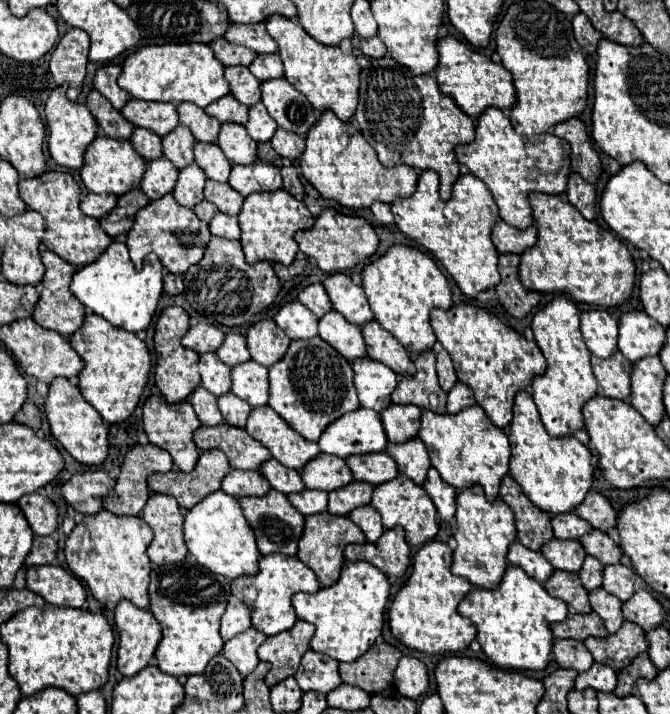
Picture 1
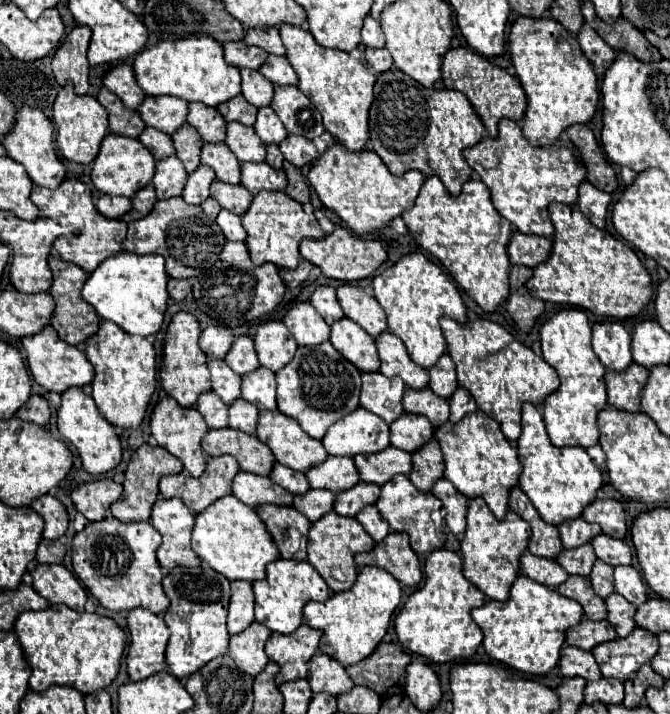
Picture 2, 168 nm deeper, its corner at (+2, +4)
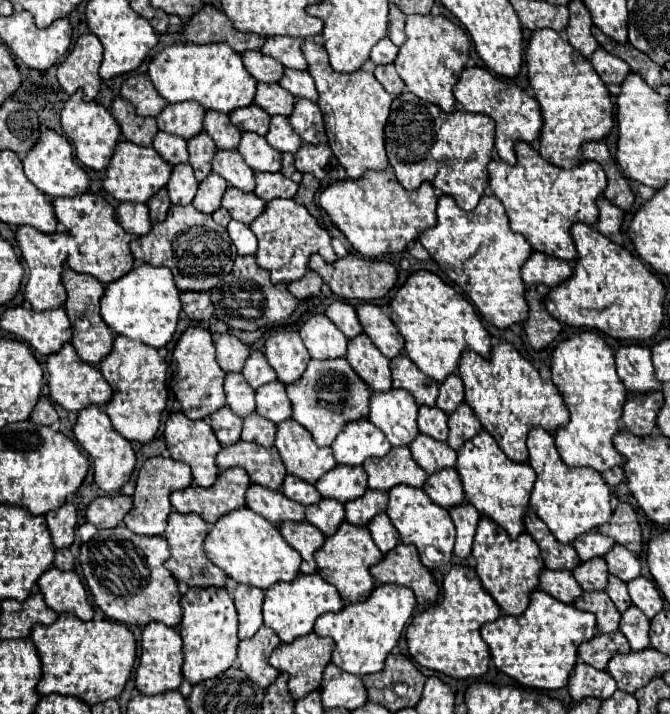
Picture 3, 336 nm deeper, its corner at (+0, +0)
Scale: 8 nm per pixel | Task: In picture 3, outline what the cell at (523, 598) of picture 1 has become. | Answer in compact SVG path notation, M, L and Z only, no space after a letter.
M535 591L521 617L503 615L481 627L481 637L489 645L495 665L523 687L561 689L567 687L577 663L577 647L597 635L597 619L587 611L565 605L545 591Z

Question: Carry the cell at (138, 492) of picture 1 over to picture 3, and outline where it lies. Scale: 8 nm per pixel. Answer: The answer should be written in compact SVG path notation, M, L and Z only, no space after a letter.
M165 457L147 459L139 471L139 477L137 477L135 495L133 495L133 509L125 517L127 529L131 529L137 535L149 535L149 537L163 535L163 531L167 527L167 517L173 509L169 495L173 491L179 491L179 489L193 485L191 477L193 477L191 467L187 463L181 463L175 459L165 459Z

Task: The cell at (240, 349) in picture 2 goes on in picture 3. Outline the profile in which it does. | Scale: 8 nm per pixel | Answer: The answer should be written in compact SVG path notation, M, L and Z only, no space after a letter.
M253 351L251 357L247 359L245 367L243 367L243 377L247 379L247 383L257 389L265 383L271 383L273 379L277 379L277 373L273 371L273 367L267 363L265 355L261 351Z

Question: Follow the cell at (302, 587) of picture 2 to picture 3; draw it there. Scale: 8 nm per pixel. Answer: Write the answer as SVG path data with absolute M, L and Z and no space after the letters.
M299 575L293 583L277 583L265 591L263 617L265 625L271 627L281 641L291 643L297 637L309 635L313 631L315 619L323 613L337 613L345 607L341 595L333 585L329 585L321 575Z

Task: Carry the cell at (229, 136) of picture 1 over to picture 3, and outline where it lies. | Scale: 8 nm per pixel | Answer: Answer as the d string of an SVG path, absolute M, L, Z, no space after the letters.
M243 133L239 153L253 171L281 171L283 155L277 149L273 149L265 137L257 133Z

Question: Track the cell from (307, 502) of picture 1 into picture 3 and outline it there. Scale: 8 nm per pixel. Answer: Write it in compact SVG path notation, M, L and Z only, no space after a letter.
M323 499L321 503L307 507L307 521L329 537L345 521L345 507L335 499Z

